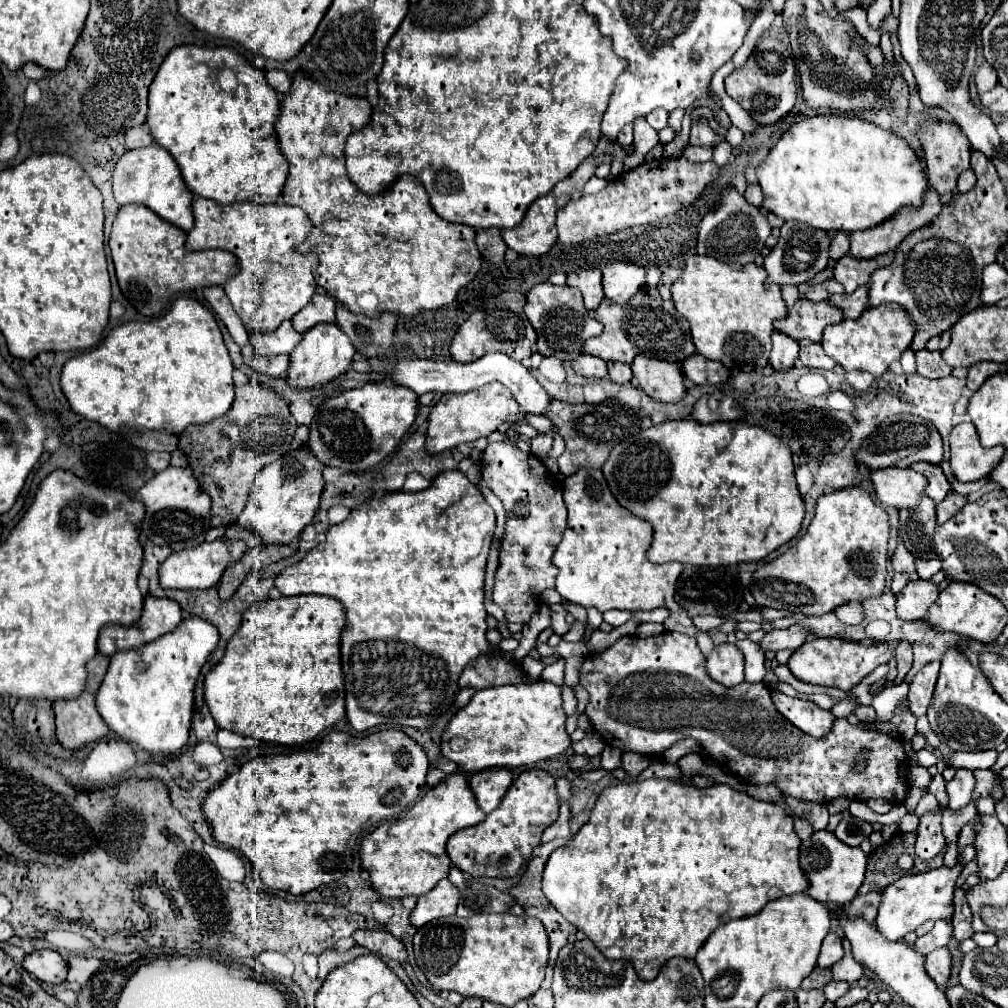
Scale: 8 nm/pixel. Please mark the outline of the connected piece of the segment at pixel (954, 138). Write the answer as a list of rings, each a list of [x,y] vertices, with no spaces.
[[[939,122],[939,124],[925,124],[923,130],[919,132],[919,138],[925,150],[929,184],[939,194],[959,194],[957,180],[959,180],[959,174],[969,168],[969,156],[971,156],[971,146],[969,146],[967,136],[957,126]]]

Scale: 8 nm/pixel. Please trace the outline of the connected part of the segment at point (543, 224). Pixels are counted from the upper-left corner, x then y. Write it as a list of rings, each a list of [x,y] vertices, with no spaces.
[[[545,194],[537,198],[533,206],[529,206],[525,218],[517,228],[503,230],[501,236],[505,244],[521,256],[541,256],[549,252],[557,242],[557,228],[555,228],[555,198],[553,194]]]

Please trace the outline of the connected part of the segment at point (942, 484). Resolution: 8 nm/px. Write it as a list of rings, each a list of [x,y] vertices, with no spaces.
[[[917,462],[917,464],[913,464],[911,468],[917,470],[917,472],[921,472],[921,474],[929,480],[929,486],[927,486],[925,494],[927,494],[935,504],[939,504],[941,500],[945,500],[945,496],[953,490],[953,486],[947,482],[947,478],[945,478],[945,474],[943,474],[943,470],[941,470],[939,466],[935,466],[935,464],[925,464],[925,462]]]

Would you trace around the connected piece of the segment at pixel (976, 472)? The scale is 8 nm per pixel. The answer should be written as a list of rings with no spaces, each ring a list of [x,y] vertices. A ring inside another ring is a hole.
[[[963,422],[955,426],[949,434],[951,448],[951,470],[959,482],[975,482],[991,474],[991,470],[1001,462],[1005,448],[983,448],[975,426]]]

